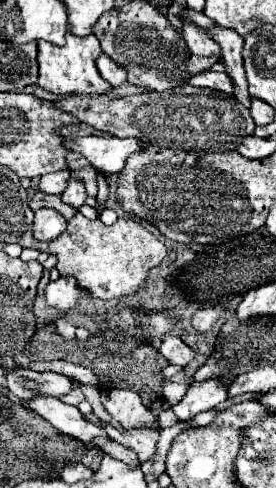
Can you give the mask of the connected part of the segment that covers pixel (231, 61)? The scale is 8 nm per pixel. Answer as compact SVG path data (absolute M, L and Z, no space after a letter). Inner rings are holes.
M213 25L211 29L213 39L219 43L221 47L221 57L223 63L227 65L227 75L233 79L235 83L235 97L249 107L251 95L247 91L247 79L245 79L245 71L243 71L243 59L241 59L241 49L243 49L243 37L239 33L235 33L233 29L225 29L221 25Z

